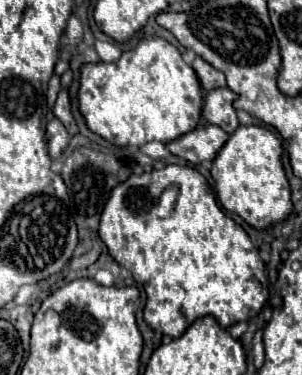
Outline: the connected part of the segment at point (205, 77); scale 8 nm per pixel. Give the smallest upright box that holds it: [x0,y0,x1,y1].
[191,56,225,92]

